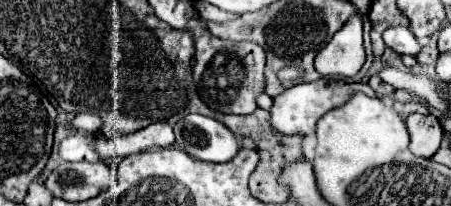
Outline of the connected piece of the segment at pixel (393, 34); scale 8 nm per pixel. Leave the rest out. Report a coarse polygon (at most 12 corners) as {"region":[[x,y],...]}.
{"region":[[389,27],[383,41],[399,55],[421,51],[409,27]]}

